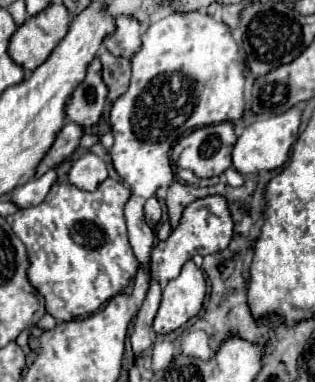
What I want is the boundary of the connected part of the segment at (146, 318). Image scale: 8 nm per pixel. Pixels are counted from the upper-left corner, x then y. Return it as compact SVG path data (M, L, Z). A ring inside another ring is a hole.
M150 280L146 298L144 298L144 302L142 302L142 306L136 314L134 332L132 332L132 338L130 338L136 358L142 356L142 352L148 350L154 344L152 322L154 322L154 316L158 312L158 306L160 306L160 290L162 290L162 286L156 280Z

